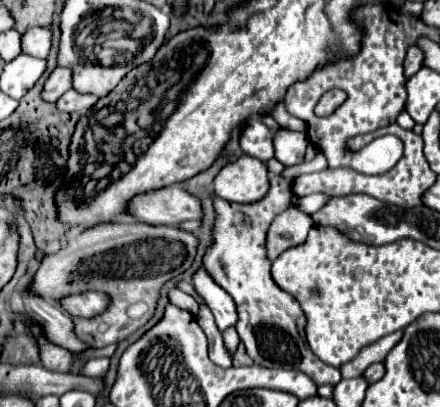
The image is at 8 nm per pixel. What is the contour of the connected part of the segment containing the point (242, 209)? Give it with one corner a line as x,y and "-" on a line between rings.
279,175
271,179
271,189
265,199
239,205
225,203
215,197
215,229
213,245
205,253
205,271
213,281
223,287
235,301
239,321
237,333
247,347
247,355
261,367
269,369
297,369
309,375
317,385
337,385
341,381
339,369
325,365
307,345
305,339
305,313
297,299
283,291
271,277
271,261
267,257
267,231
275,215
285,211
291,203
291,187

